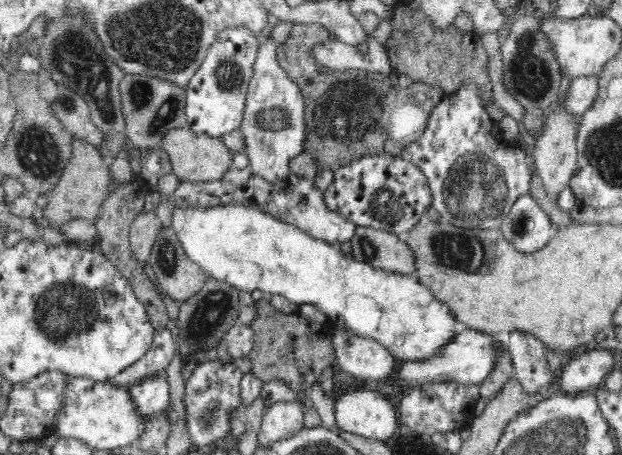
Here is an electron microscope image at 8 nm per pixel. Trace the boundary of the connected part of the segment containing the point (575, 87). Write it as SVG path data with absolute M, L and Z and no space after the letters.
M574 76L570 79L569 99L563 104L567 111L580 117L591 109L600 91L599 76Z

